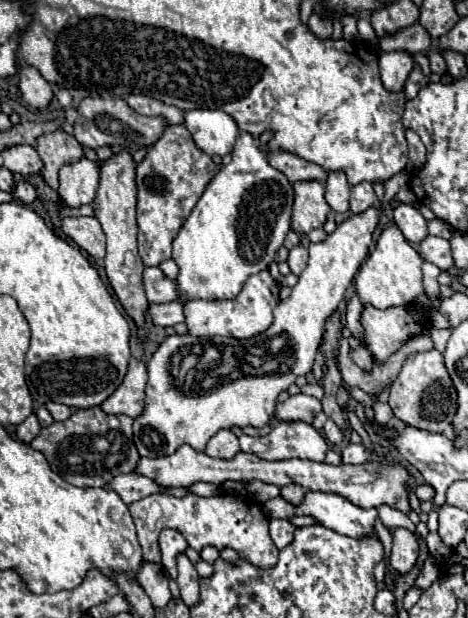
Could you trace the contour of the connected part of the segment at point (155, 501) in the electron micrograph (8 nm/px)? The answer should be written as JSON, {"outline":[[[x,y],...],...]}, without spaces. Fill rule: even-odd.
{"outline":[[[151,494],[143,500],[129,504],[131,516],[137,526],[137,536],[143,548],[143,560],[161,564],[159,552],[159,532],[163,528],[179,530],[187,544],[201,552],[205,546],[213,546],[217,550],[233,548],[245,562],[257,568],[273,568],[277,564],[279,550],[275,548],[269,536],[269,522],[261,512],[261,506],[255,500],[237,498],[231,494],[219,494],[211,498],[201,498],[197,494],[187,494],[185,498],[175,498],[169,494]]]}

